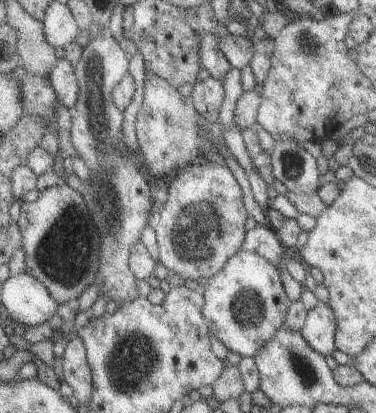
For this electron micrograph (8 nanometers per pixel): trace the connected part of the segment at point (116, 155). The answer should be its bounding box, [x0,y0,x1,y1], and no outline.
[68,30,153,305]

